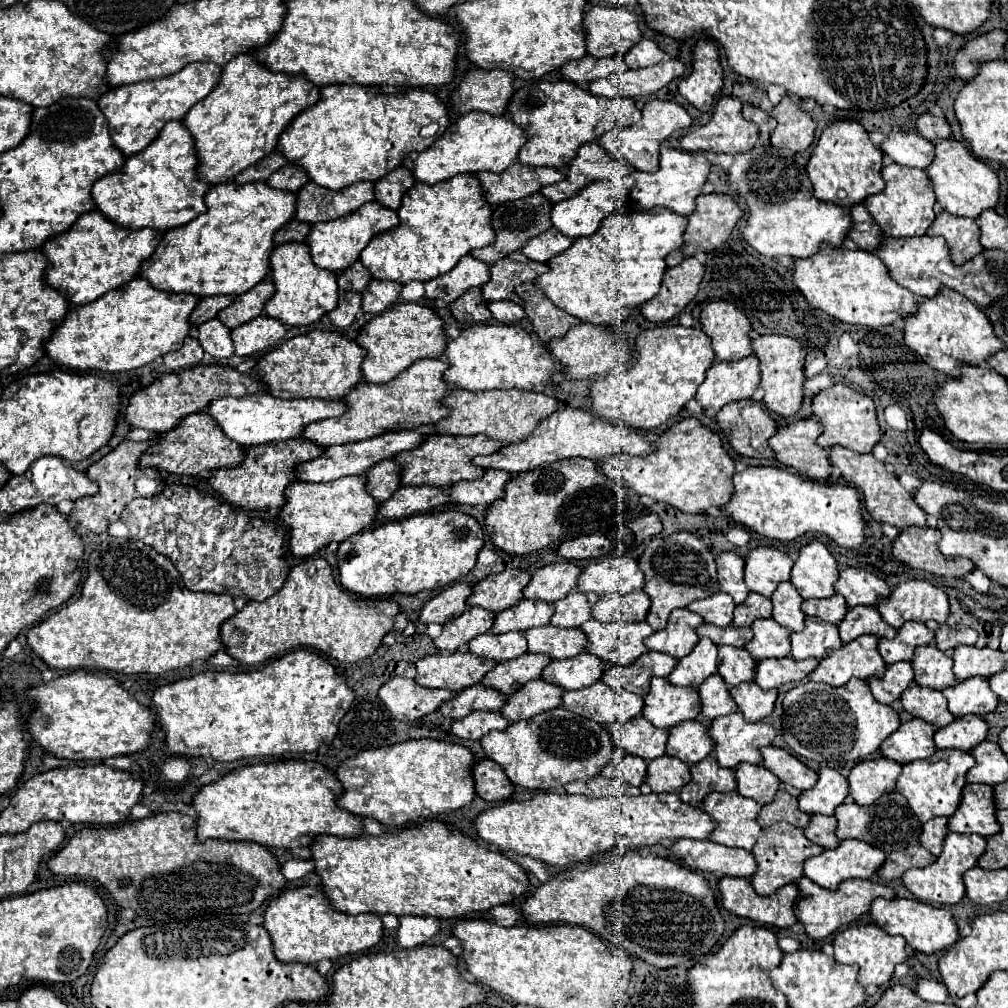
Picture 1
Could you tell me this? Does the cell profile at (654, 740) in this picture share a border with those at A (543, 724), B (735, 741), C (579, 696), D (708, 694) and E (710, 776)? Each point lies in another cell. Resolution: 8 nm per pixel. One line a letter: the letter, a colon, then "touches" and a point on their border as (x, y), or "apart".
A: touches (615, 739)
B: apart
C: touches (623, 722)
D: apart
E: apart

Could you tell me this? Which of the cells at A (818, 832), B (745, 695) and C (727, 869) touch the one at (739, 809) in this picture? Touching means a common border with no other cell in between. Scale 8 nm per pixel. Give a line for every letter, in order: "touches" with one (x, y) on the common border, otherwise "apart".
A: apart
B: apart
C: touches (729, 846)

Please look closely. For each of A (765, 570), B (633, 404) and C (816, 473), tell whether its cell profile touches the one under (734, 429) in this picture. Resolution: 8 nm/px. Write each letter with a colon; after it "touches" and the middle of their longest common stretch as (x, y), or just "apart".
A: apart
B: apart
C: touches (769, 444)

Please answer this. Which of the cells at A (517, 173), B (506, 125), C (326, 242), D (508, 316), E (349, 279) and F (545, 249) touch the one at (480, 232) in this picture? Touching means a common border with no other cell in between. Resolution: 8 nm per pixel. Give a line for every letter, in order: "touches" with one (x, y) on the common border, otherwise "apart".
A: touches (483, 191)
B: touches (444, 179)
C: touches (380, 233)
D: apart
E: touches (366, 268)
F: apart

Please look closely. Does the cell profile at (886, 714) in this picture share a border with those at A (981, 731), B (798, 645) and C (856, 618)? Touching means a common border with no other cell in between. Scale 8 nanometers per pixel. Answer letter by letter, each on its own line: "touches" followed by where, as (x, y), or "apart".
A: apart
B: apart
C: apart

